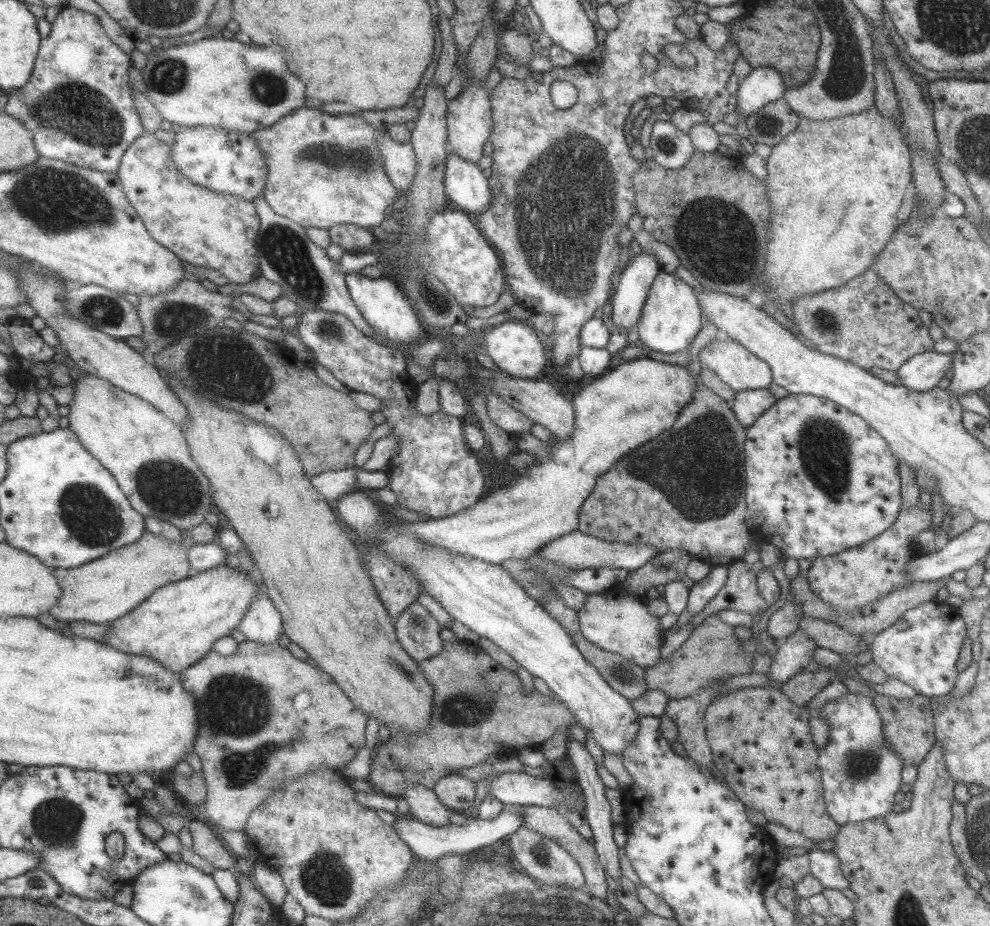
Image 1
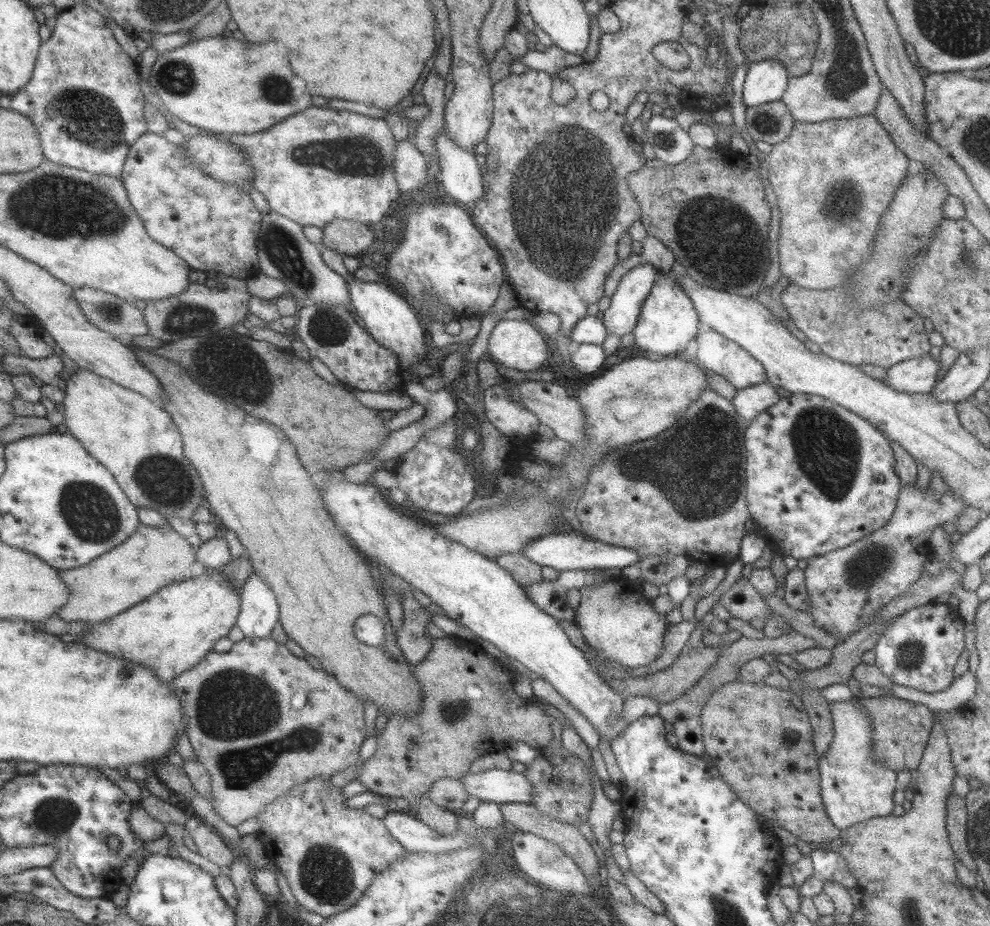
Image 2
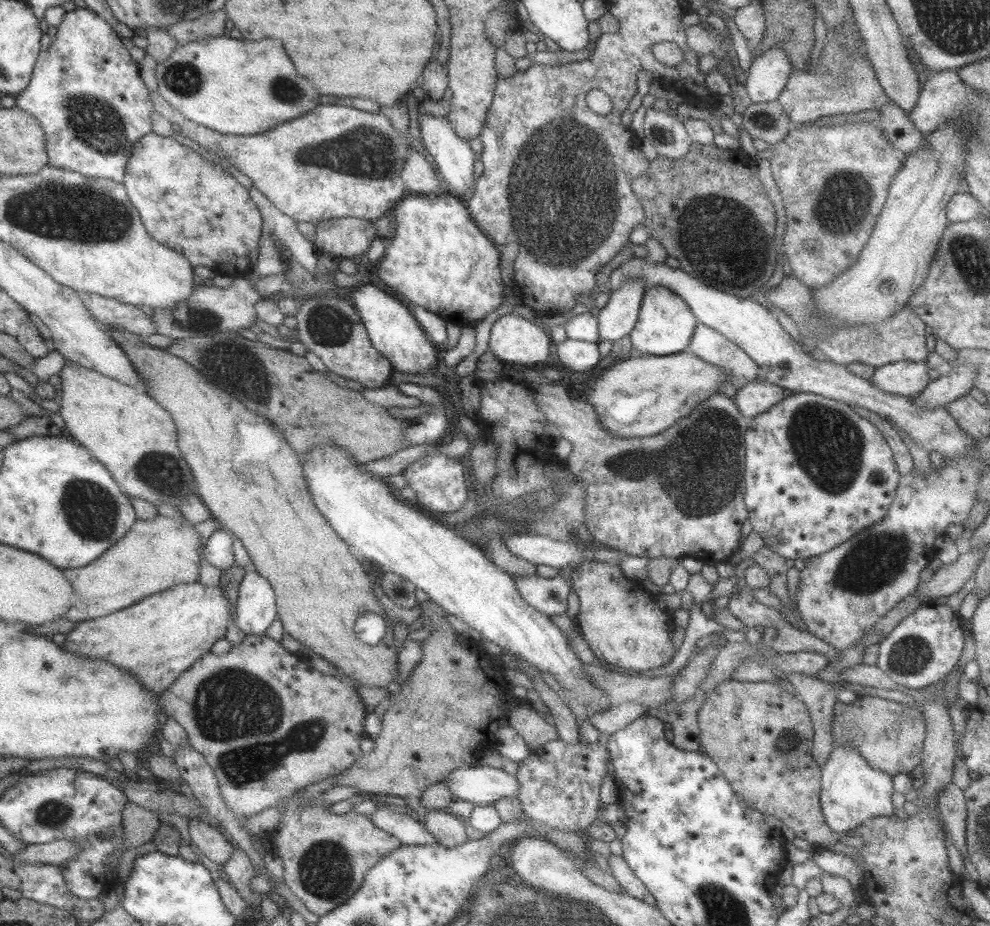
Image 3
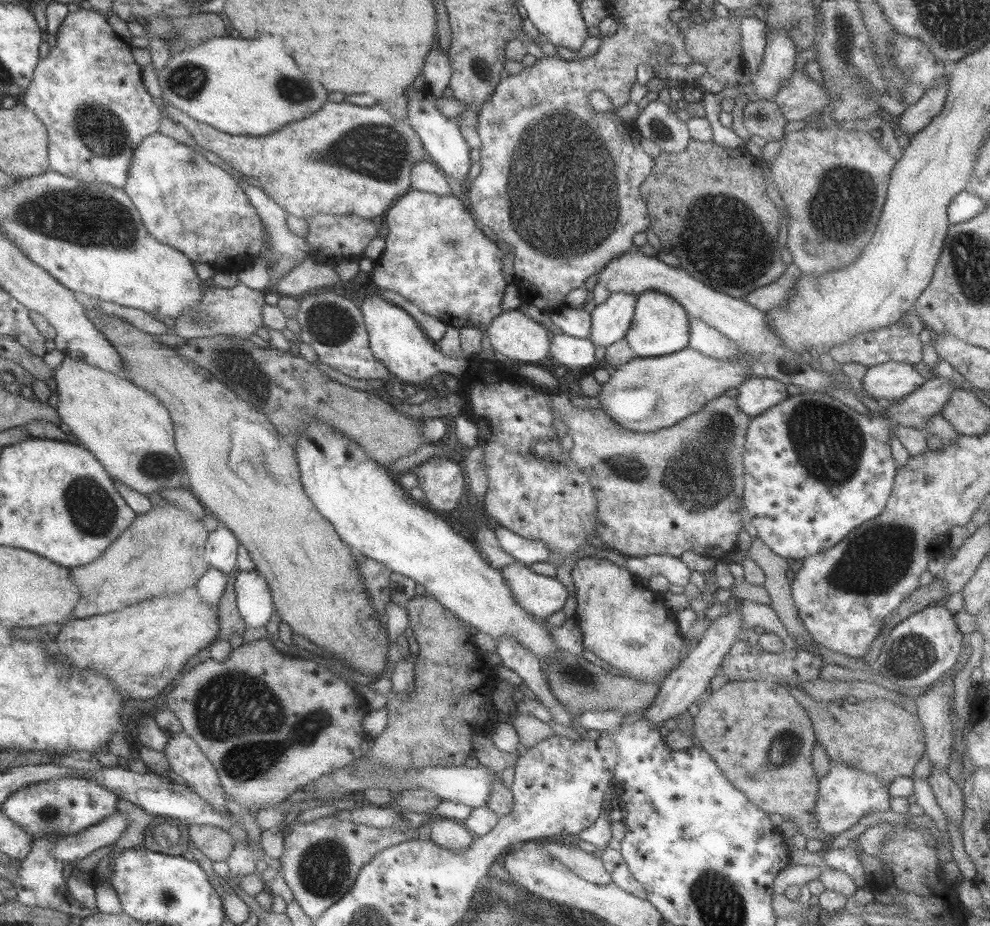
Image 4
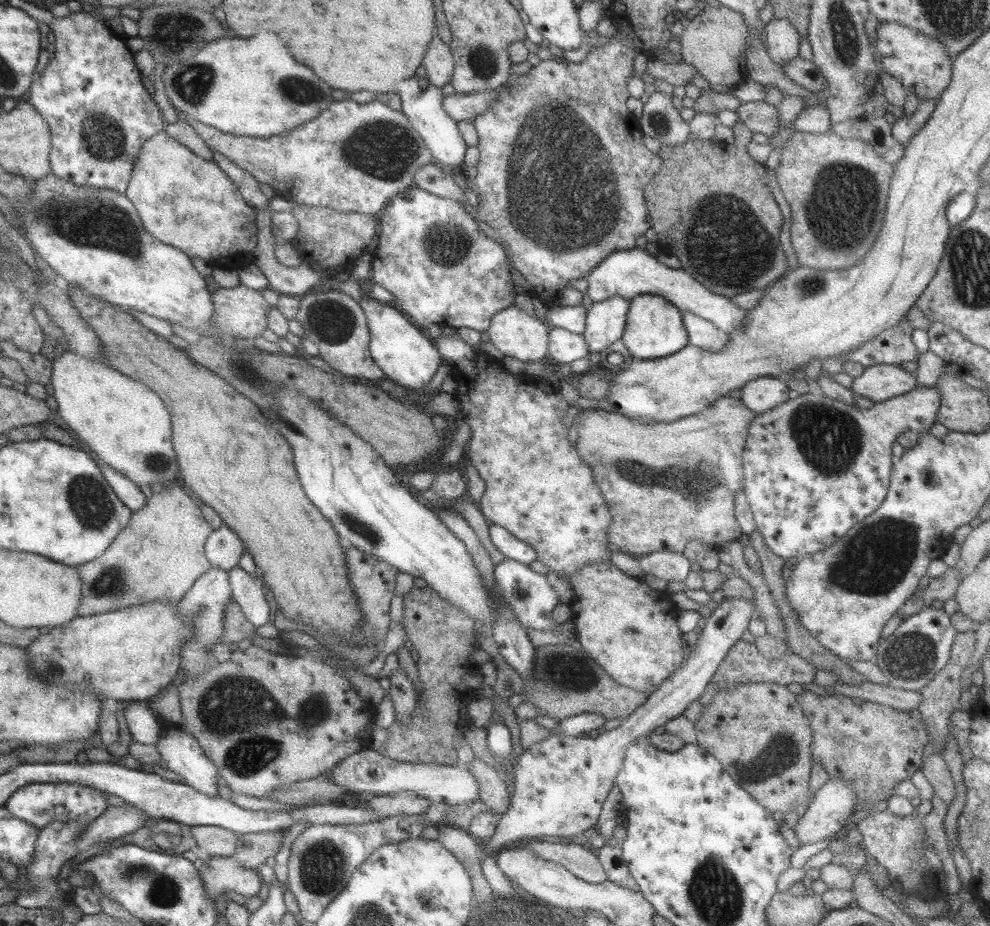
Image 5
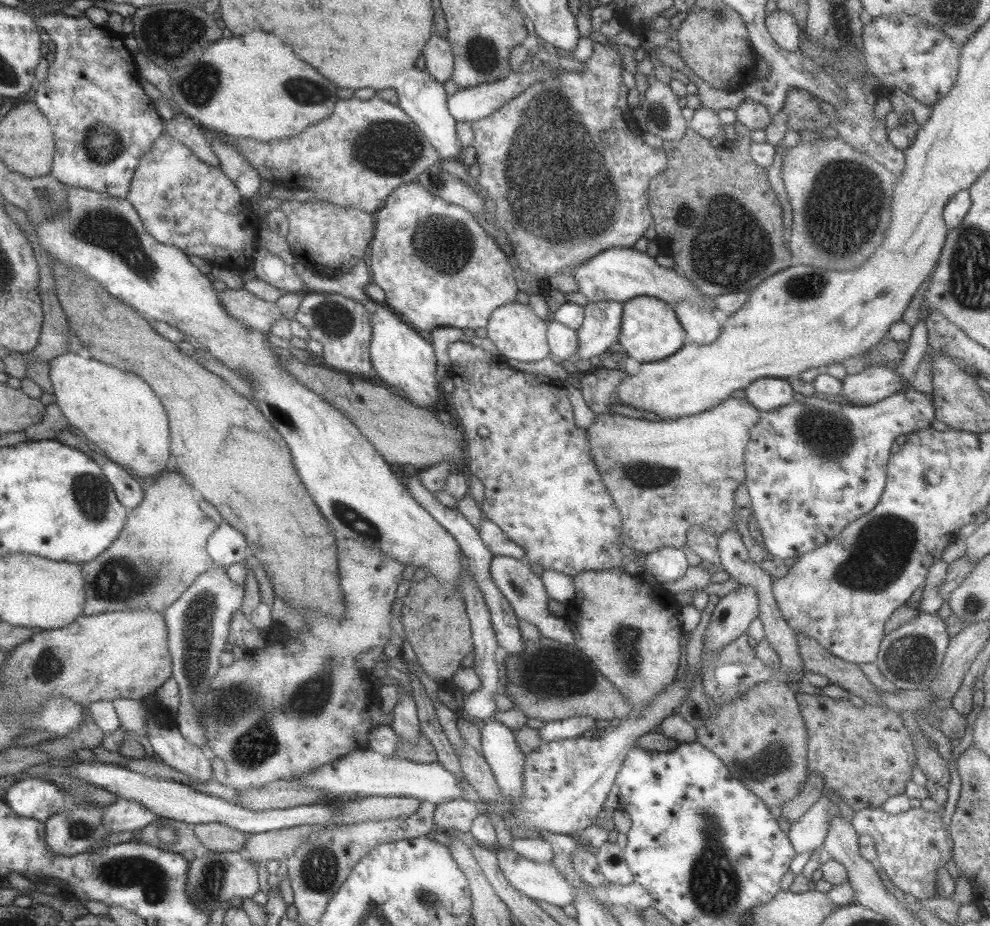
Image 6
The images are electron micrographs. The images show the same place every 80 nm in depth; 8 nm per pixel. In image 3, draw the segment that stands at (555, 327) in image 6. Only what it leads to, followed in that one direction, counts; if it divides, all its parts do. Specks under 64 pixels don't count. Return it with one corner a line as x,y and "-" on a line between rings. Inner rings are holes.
567,337
555,345
555,352
561,364
579,372
593,368
600,359
596,342

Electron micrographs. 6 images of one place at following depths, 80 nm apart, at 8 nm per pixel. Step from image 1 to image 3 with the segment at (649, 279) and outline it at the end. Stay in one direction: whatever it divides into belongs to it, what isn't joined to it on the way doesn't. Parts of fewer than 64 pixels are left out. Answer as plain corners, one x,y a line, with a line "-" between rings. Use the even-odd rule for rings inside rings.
631,279
623,286
613,290
606,306
597,314
598,342
605,340
612,343
622,336
628,335
637,320
645,283
641,279

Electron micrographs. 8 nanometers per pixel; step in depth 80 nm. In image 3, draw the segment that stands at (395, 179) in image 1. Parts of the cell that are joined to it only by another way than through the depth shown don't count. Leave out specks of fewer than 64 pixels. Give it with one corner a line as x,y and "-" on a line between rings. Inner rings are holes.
418,146
406,154
401,169
406,190
411,192
440,194
445,192
444,184
435,171
433,163

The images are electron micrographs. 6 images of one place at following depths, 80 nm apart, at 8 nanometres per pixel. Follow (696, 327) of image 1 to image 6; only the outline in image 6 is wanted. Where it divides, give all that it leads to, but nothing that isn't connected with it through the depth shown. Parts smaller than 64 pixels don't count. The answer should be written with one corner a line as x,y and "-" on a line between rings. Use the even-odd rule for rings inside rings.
636,297
622,304
618,339
625,354
638,363
655,362
677,352
685,340
685,331
677,322
675,311
668,303
654,297

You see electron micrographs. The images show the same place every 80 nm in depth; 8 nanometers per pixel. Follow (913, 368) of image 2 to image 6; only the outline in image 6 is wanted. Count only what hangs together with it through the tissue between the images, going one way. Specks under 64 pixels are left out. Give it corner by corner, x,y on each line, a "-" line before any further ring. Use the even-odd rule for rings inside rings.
869,365
858,374
848,374
841,382
840,401
857,406
873,404
908,385
894,369
880,365

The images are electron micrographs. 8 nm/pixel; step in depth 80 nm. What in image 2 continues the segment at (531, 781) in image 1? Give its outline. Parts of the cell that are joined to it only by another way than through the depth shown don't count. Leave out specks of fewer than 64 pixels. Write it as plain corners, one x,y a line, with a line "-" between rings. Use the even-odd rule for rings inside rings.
489,768
488,770
483,770
483,772
477,772
477,774
465,774
460,780
469,798
474,797
480,802
494,802
497,804
506,802
529,803
530,798
533,796
533,787
527,781
527,777
523,777
523,774
512,772
511,770

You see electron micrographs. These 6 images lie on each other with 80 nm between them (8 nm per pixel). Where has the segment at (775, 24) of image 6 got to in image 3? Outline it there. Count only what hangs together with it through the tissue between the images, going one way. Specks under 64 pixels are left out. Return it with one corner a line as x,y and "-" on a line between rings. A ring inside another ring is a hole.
771,45
746,70
745,90
752,103
775,101
783,90
792,64
780,46

